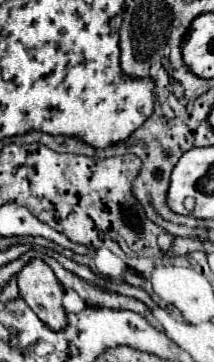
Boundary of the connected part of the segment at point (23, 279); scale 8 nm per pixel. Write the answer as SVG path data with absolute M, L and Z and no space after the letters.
M31 259L31 263L17 275L17 283L21 299L49 329L63 329L63 325L67 325L63 289L49 265L41 259Z

